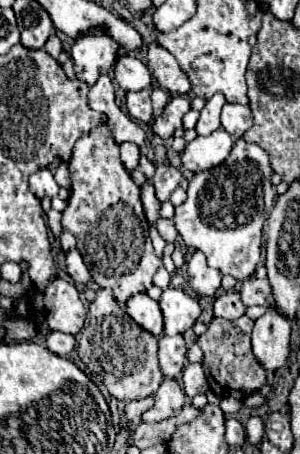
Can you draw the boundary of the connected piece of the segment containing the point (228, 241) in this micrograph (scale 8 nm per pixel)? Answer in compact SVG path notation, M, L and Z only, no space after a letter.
M237 140L223 164L205 172L197 172L193 176L187 188L187 200L181 206L175 206L173 224L177 234L183 238L183 242L189 248L201 250L207 256L207 264L211 268L217 268L221 274L229 274L237 280L247 280L255 272L255 266L261 260L261 244L263 244L261 228L275 204L271 174L273 170L267 152L261 146L249 144L245 140Z

